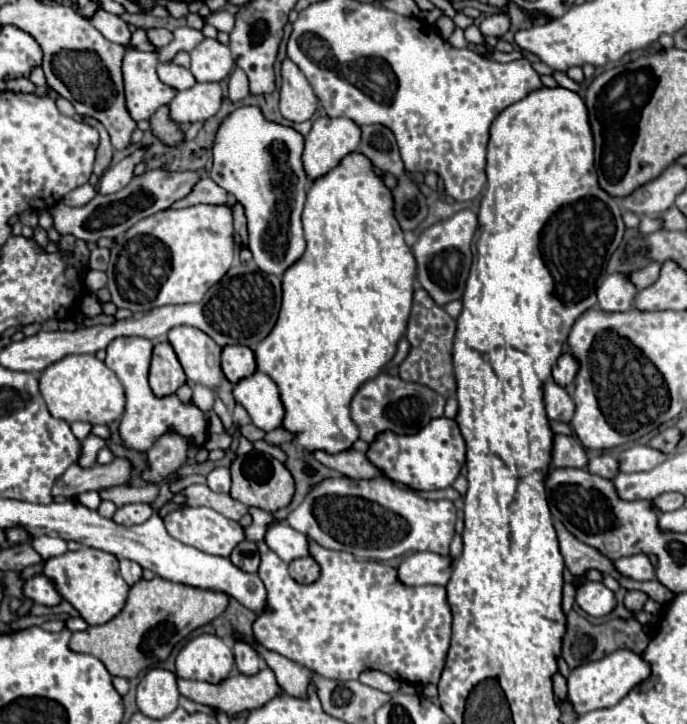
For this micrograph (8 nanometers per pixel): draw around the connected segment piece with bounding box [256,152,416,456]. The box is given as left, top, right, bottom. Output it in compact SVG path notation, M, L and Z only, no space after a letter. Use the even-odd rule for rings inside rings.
M354 152L352 156L346 156L332 172L328 172L328 176L322 176L320 180L314 180L314 184L308 190L306 204L304 204L302 224L304 224L304 236L306 236L308 246L306 246L304 256L284 272L284 278L282 278L282 292L284 294L282 294L282 308L280 308L280 314L278 314L278 322L272 328L272 332L258 344L256 364L258 364L258 370L268 374L276 382L276 386L280 390L282 404L286 404L282 428L286 432L294 434L294 442L310 456L316 450L324 450L326 454L340 454L344 450L350 450L352 444L358 440L358 426L354 424L354 420L350 416L350 402L352 402L354 394L358 392L358 388L366 380L378 376L384 370L384 366L396 354L398 340L406 332L410 306L412 306L412 294L414 294L416 260L414 260L410 248L404 242L404 234L402 234L400 226L396 224L396 218L392 216L392 194L390 194L390 190L384 186L380 176L374 172L372 164L368 164L368 160L364 160L364 156L360 156L360 152Z

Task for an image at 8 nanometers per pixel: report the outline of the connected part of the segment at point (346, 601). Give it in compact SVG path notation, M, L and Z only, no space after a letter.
M308 538L310 556L320 564L322 576L314 584L298 584L288 574L288 564L280 560L264 540L260 548L258 576L268 590L268 610L258 614L254 622L254 640L260 640L266 648L304 664L308 670L334 678L334 680L358 680L364 670L380 670L392 678L408 680L412 684L436 684L444 670L444 660L450 648L452 614L446 600L444 586L416 586L408 588L398 582L396 570L380 562L360 562L350 552L336 552L322 548Z

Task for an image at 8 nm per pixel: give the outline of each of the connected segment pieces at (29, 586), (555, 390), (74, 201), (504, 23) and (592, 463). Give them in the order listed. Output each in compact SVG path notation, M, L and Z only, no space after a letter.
M38 574L38 576L24 582L24 596L33 600L36 604L49 607L63 601L63 598L54 587L54 580L44 576L44 574Z
M552 378L544 382L544 406L550 420L570 422L574 416L574 402L566 388L558 386Z
M84 184L76 190L72 190L68 196L64 196L64 204L68 206L84 206L88 204L88 200L92 200L92 196L96 196L96 190L90 184Z
M504 12L502 14L492 14L492 16L488 16L480 22L480 32L484 36L500 38L508 32L508 28L510 28L510 16L504 14Z
M600 454L600 456L592 456L588 460L588 472L596 474L596 476L602 476L602 478L608 478L612 480L612 476L616 476L616 458L612 458L610 454Z

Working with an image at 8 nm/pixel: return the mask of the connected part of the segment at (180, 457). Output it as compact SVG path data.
M166 434L162 436L148 452L148 468L142 472L142 480L150 484L158 484L170 474L174 474L178 468L182 468L188 462L186 456L188 440L184 440L178 434Z

